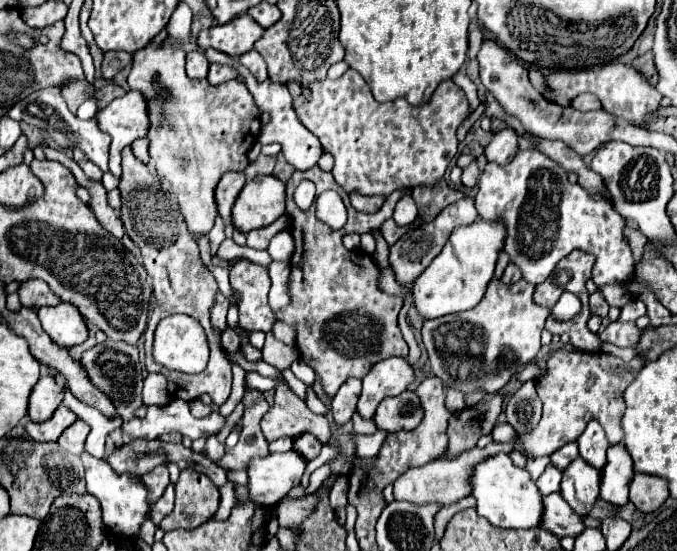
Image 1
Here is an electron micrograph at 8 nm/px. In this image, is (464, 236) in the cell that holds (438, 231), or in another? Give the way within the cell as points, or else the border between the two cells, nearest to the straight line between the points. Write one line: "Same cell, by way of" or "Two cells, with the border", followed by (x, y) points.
Two cells, with the border (413, 283), (427, 269), (431, 261), (441, 253), (452, 232), (457, 227), (474, 223), (478, 218)

